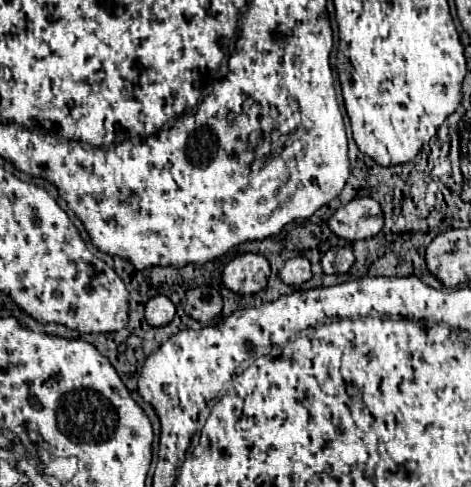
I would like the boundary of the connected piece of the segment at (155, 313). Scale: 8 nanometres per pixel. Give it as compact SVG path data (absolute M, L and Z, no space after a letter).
M157 295L157 297L147 301L145 319L149 325L161 327L161 325L171 323L173 317L175 317L175 305L165 295Z

